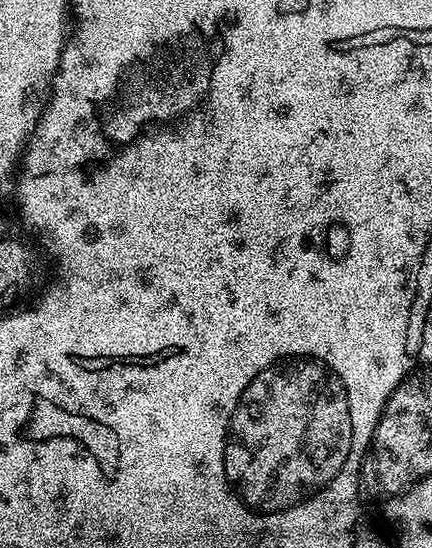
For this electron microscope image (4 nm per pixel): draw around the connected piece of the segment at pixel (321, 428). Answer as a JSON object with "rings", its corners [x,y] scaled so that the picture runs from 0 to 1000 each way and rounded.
{"rings":[[[678,655],[667,662],[650,662],[639,668],[641,695],[623,703],[623,710],[604,710],[595,717],[593,701],[567,708],[567,724],[539,752],[539,765],[530,770],[530,786],[535,796],[521,808],[521,869],[551,907],[588,932],[609,936],[648,936],[653,929],[671,929],[690,914],[720,907],[731,901],[736,892],[752,891],[769,870],[794,852],[794,845],[808,828],[808,810],[813,808],[813,757],[808,755],[808,730],[799,719],[799,701],[789,697],[782,681],[771,679],[759,666],[743,664],[731,655]]]}

